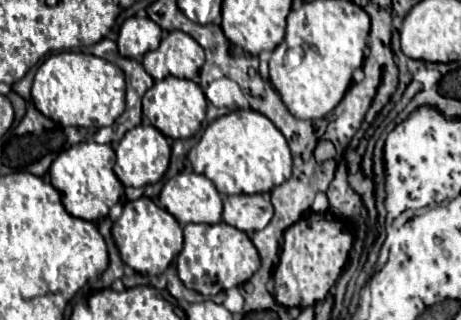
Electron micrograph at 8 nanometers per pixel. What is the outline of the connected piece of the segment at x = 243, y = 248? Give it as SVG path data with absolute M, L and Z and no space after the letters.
M225 222L219 224L187 224L183 228L185 246L177 256L177 272L183 284L203 296L213 296L221 290L239 286L247 282L253 272L259 268L259 254L253 242L247 238L245 232L227 226Z

